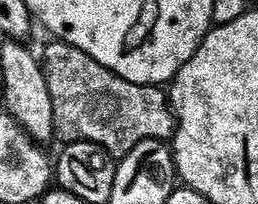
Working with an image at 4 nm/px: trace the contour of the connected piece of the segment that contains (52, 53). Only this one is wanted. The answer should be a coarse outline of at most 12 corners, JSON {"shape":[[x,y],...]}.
{"shape":[[56,38],[39,59],[62,141],[120,158],[168,141],[158,85]]}

